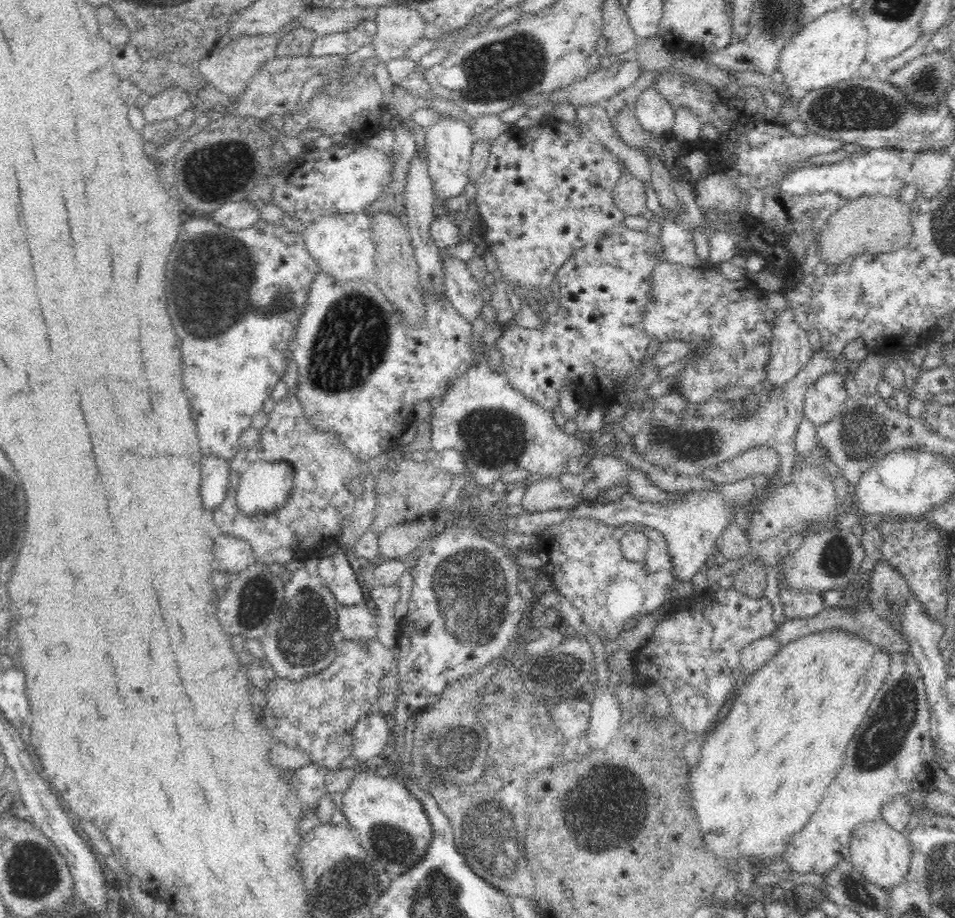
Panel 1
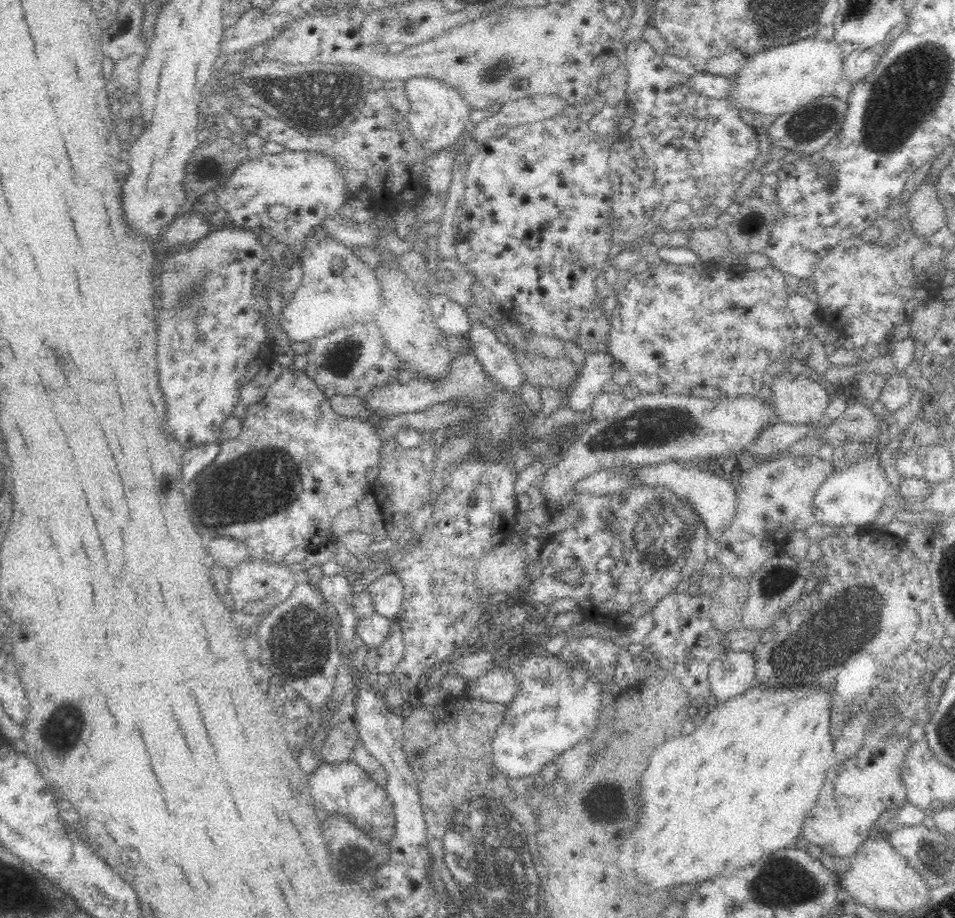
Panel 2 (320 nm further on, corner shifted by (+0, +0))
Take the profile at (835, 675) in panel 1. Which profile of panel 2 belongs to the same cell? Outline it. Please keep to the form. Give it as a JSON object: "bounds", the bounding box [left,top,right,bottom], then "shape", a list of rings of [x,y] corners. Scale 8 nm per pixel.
{"bounds":[616,680,836,892],"shape":[[[761,680],[757,681],[752,688],[744,694],[734,696],[726,702],[715,703],[702,712],[702,716],[695,723],[691,732],[682,733],[679,739],[668,739],[663,744],[658,744],[650,754],[648,768],[642,774],[640,788],[642,788],[642,806],[636,822],[636,832],[630,832],[630,836],[624,840],[620,846],[620,852],[616,862],[620,870],[624,872],[624,878],[628,878],[626,886],[630,886],[636,892],[650,892],[650,890],[662,890],[668,886],[678,886],[686,888],[686,882],[698,882],[709,878],[730,874],[735,870],[740,870],[744,866],[750,866],[754,860],[776,852],[777,850],[801,844],[801,830],[807,816],[815,802],[818,794],[824,786],[824,780],[830,768],[836,768],[836,755],[833,749],[830,724],[830,710],[832,708],[832,691],[824,687],[816,687],[816,684],[801,688],[780,688],[764,687]]]}

